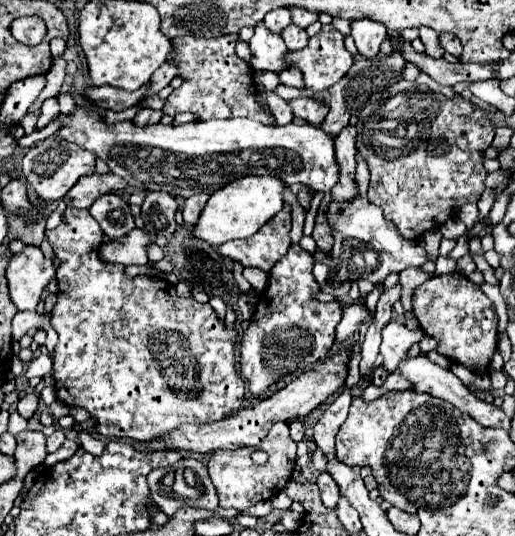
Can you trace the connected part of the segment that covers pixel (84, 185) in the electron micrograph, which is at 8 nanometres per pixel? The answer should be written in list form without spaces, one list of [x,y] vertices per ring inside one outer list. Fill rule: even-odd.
[[[92,173],[90,177],[82,177],[78,181],[78,185],[74,185],[74,189],[70,189],[70,193],[66,193],[64,203],[68,207],[76,207],[76,209],[88,209],[98,197],[116,191],[116,189],[124,189],[126,181],[122,181],[122,177],[114,175],[114,173],[106,173],[106,175],[96,175]]]

